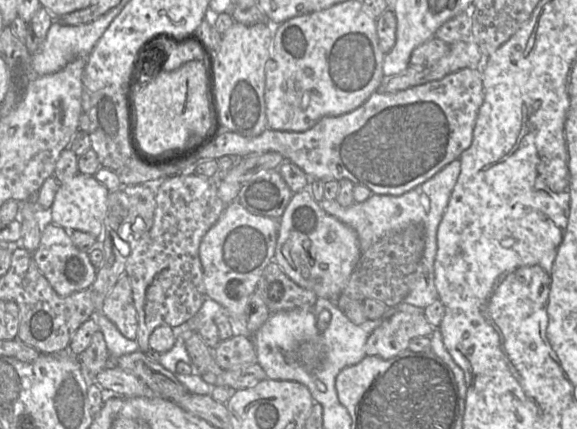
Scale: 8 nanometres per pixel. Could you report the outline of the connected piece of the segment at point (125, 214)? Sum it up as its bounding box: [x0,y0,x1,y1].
[109,184,156,253]

